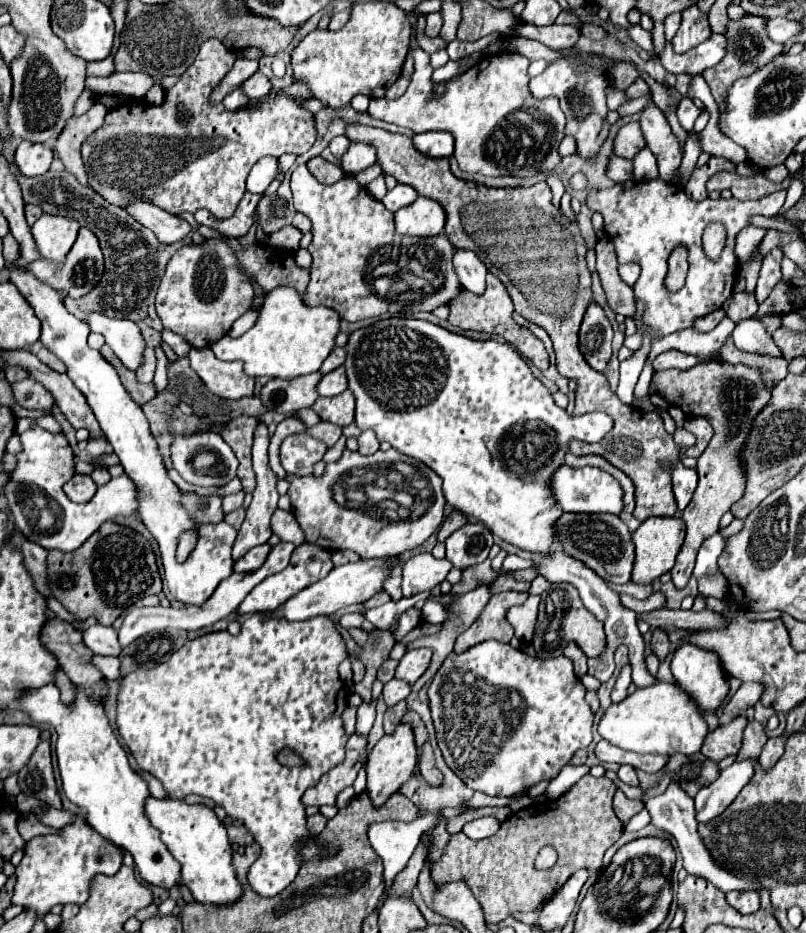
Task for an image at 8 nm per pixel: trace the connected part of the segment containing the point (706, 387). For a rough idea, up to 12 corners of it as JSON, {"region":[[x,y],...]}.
{"region":[[723,362],[655,372],[657,392],[715,430],[671,570],[701,544],[743,496],[741,448],[769,400],[759,370]]}

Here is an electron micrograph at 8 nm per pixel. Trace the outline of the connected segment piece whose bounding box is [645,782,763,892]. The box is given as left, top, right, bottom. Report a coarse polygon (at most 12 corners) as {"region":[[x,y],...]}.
{"region":[[675,782],[645,802],[651,824],[675,836],[687,874],[721,892],[759,892],[721,868],[697,832],[693,798]]}

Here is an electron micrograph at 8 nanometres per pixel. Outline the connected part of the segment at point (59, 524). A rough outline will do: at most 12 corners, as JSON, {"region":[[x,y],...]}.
{"region":[[31,424],[3,498],[15,526],[47,550],[73,552],[103,522],[139,519],[129,476],[87,504],[63,434]]}

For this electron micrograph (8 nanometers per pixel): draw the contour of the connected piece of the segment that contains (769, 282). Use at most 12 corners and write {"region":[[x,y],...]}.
{"region":[[775,248],[763,258],[755,288],[757,304],[767,300],[781,280],[783,252]]}

